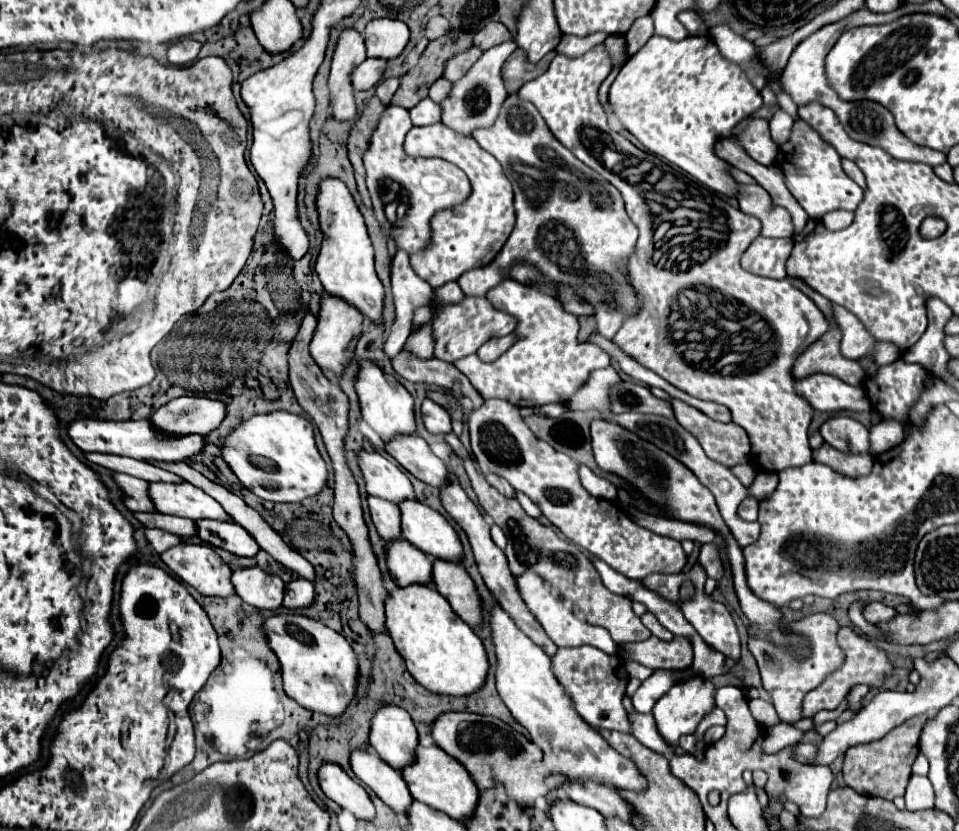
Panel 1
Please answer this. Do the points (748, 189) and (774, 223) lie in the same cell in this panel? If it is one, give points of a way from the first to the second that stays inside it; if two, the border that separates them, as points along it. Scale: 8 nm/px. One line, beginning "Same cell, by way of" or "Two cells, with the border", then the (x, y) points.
Same cell, by way of (763, 205)

